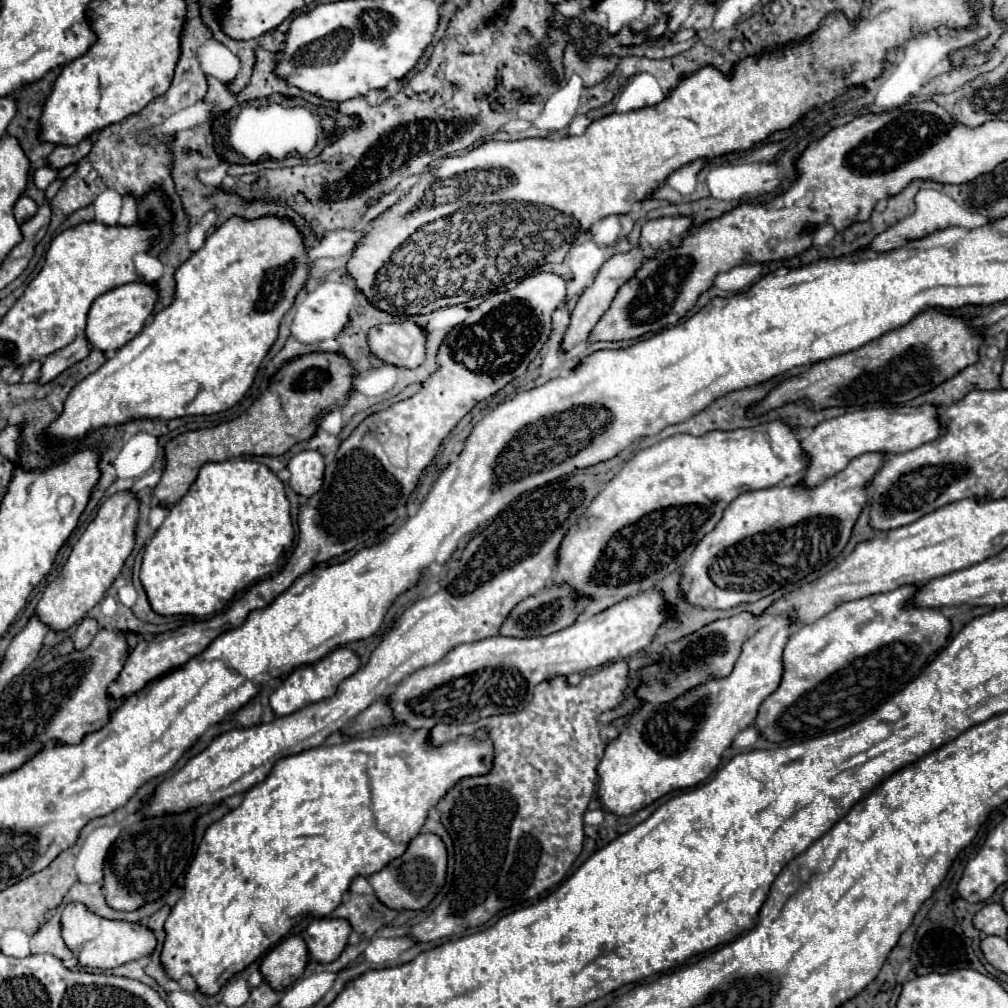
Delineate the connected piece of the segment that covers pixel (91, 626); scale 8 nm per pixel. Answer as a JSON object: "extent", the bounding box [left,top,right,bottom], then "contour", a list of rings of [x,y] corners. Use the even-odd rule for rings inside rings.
{"extent":[73,617,99,649],"contour":[[[85,617],[85,619],[79,623],[79,627],[77,627],[75,635],[73,635],[75,647],[77,647],[77,649],[85,649],[85,645],[91,643],[91,639],[97,635],[97,631],[99,631],[97,621],[95,621],[93,617]]]}

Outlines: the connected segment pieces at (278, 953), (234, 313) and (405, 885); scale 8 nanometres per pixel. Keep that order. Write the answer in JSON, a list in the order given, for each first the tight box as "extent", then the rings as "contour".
[{"extent":[261,935,309,991],"contour":[[[293,935],[275,945],[261,963],[261,975],[273,991],[285,991],[291,987],[309,961],[309,953],[301,937]]]},{"extent":[49,215,311,439],"contour":[[[267,215],[267,217],[257,217],[257,219],[231,217],[229,221],[225,221],[223,225],[219,225],[209,235],[209,239],[205,241],[203,249],[195,251],[181,265],[181,269],[177,269],[177,273],[175,273],[177,297],[175,297],[173,305],[169,305],[163,311],[159,311],[153,317],[153,323],[147,323],[145,329],[133,341],[129,341],[125,347],[121,347],[113,359],[107,359],[101,369],[97,369],[95,373],[91,373],[85,381],[81,381],[81,385],[77,385],[77,389],[73,389],[73,393],[69,393],[69,397],[65,401],[63,413],[61,413],[61,417],[55,423],[51,423],[49,433],[57,435],[57,437],[63,437],[63,439],[75,439],[75,437],[83,437],[93,427],[115,425],[115,423],[129,421],[129,419],[141,419],[141,417],[175,419],[175,417],[185,417],[185,415],[211,415],[211,413],[219,413],[219,411],[225,411],[225,409],[233,407],[249,391],[249,387],[253,385],[253,379],[257,375],[259,365],[263,363],[263,359],[267,357],[271,345],[277,339],[279,323],[281,323],[283,315],[289,311],[289,307],[293,305],[295,295],[307,285],[309,273],[311,273],[311,261],[309,261],[309,251],[305,247],[305,237],[301,235],[301,231],[297,229],[297,225],[291,219],[277,217],[277,215]]]},{"extent":[367,833,447,909],"contour":[[[425,833],[425,835],[417,835],[407,851],[393,859],[389,865],[385,865],[381,871],[373,873],[367,877],[367,881],[371,883],[377,899],[389,907],[389,909],[423,909],[443,887],[445,883],[445,873],[447,873],[447,849],[445,843],[433,835],[433,833]]]}]

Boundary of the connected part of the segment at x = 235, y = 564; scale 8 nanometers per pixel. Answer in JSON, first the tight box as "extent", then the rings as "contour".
{"extent":[141,457,293,617],"contour":[[[241,457],[207,463],[201,467],[187,495],[171,507],[169,517],[145,547],[141,583],[155,613],[205,617],[229,607],[229,601],[253,585],[253,581],[279,571],[283,553],[289,553],[293,547],[293,537],[289,499],[283,481],[267,465]]]}

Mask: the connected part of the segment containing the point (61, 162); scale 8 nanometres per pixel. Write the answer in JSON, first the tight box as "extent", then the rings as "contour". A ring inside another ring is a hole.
{"extent":[49,137,93,169],"contour":[[[91,137],[83,139],[79,145],[57,145],[55,151],[49,155],[49,167],[63,169],[69,163],[79,163],[81,159],[87,157],[93,141]]]}

